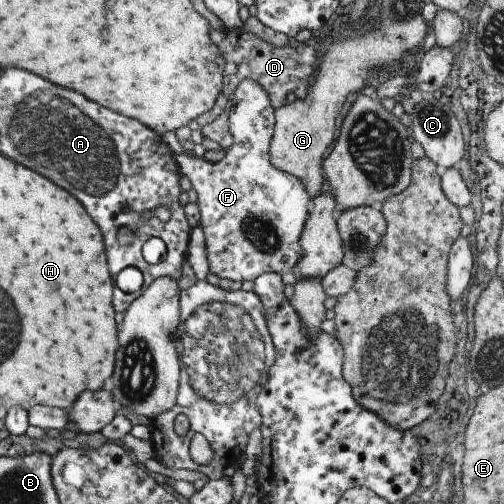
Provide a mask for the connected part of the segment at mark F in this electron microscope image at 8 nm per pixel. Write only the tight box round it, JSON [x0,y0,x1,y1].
[172,77,311,282]

